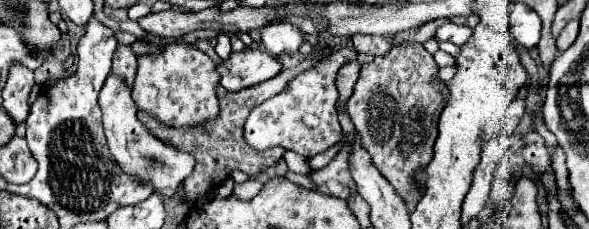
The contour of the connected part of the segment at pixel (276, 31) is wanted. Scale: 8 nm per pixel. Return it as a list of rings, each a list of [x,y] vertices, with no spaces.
[[[282,21],[282,23],[278,23],[278,25],[266,25],[264,29],[262,29],[262,45],[274,55],[274,57],[278,57],[278,55],[282,55],[282,53],[286,53],[286,55],[294,55],[294,53],[298,53],[300,51],[300,47],[306,43],[306,37],[304,37],[304,33],[296,27],[296,25],[292,25],[292,23],[288,23],[288,21]]]

